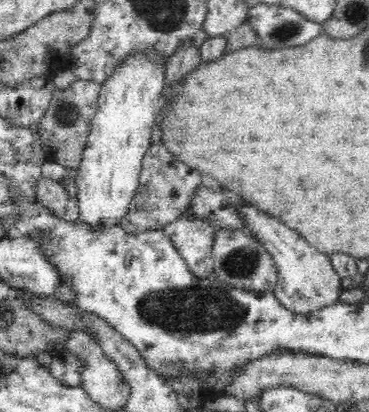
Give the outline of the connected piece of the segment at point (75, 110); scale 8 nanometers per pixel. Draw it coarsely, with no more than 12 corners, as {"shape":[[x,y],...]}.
{"shape":[[100,84],[53,90],[37,124],[46,161],[80,166]]}

